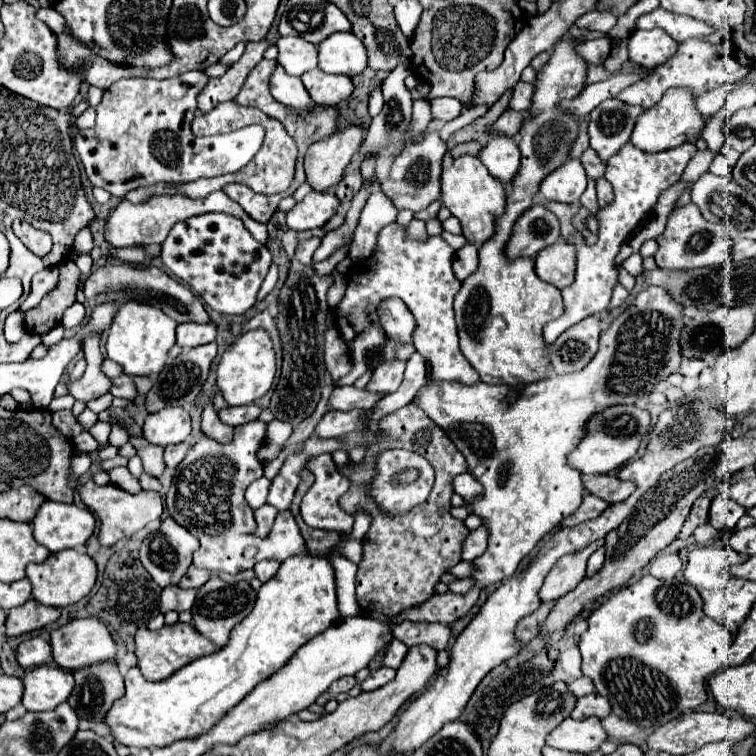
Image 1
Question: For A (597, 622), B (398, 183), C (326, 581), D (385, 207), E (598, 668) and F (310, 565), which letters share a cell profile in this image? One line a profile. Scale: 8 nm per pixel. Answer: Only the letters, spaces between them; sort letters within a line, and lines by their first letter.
A E
B
C F
D

